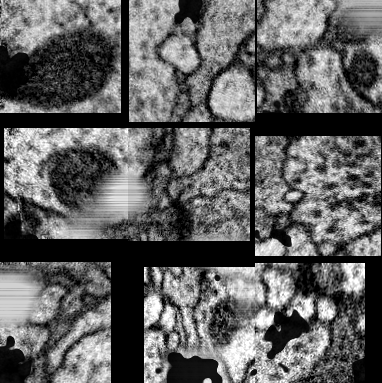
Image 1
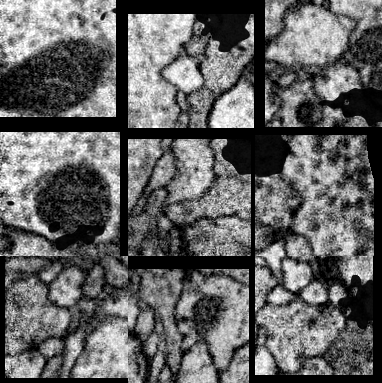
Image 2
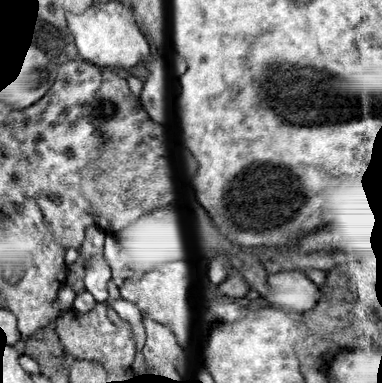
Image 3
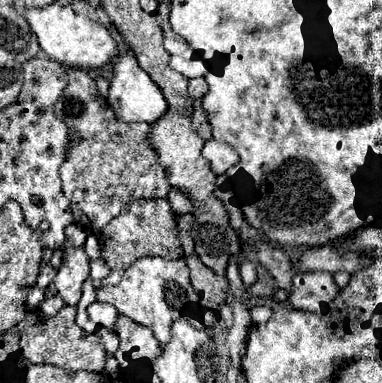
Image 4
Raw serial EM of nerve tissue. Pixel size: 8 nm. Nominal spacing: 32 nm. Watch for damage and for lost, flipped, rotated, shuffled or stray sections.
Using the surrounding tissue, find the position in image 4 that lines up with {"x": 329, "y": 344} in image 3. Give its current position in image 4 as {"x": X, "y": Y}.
{"x": 337, "y": 353}

